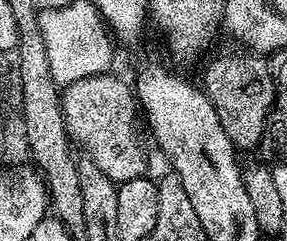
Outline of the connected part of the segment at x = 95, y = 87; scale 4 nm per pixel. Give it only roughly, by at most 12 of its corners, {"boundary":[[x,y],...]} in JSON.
{"boundary":[[113,73],[61,91],[66,133],[112,181],[143,177],[135,91]]}

